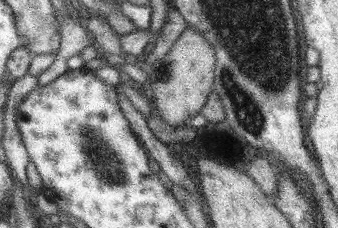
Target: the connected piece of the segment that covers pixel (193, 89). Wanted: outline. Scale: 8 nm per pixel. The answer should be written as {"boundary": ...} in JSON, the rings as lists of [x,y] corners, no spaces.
{"boundary":[[[186,27],[175,41],[169,54],[153,66],[146,66],[143,61],[138,67],[146,72],[151,83],[144,85],[153,104],[155,115],[169,126],[190,126],[193,115],[199,113],[208,94],[214,90],[214,71],[216,52],[213,45],[199,29]]]}

